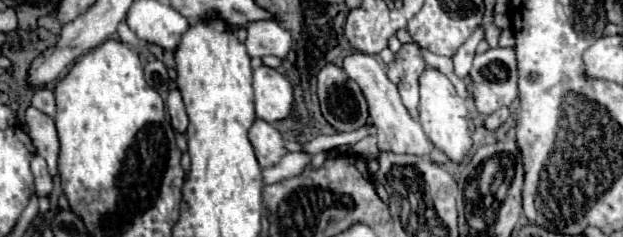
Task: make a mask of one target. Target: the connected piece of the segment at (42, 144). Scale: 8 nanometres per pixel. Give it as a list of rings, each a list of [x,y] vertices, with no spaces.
[[[29,106],[25,112],[25,122],[29,128],[29,136],[39,156],[43,156],[49,164],[49,174],[57,176],[57,156],[59,156],[59,138],[55,122],[49,116],[43,116],[37,108]]]

